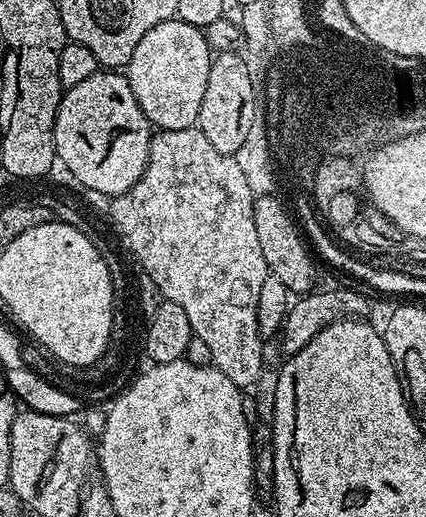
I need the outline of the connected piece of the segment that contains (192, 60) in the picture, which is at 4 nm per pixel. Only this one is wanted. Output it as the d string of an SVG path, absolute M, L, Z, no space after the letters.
M178 20L162 22L141 36L141 44L133 48L133 56L125 67L141 112L159 130L181 130L199 121L205 84L209 84L209 68L213 51L207 46L204 31Z

